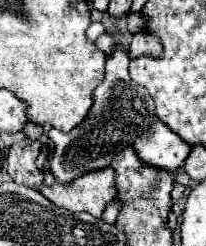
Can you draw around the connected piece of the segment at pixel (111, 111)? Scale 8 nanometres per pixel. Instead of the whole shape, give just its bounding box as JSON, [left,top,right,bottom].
[48,45,156,183]

